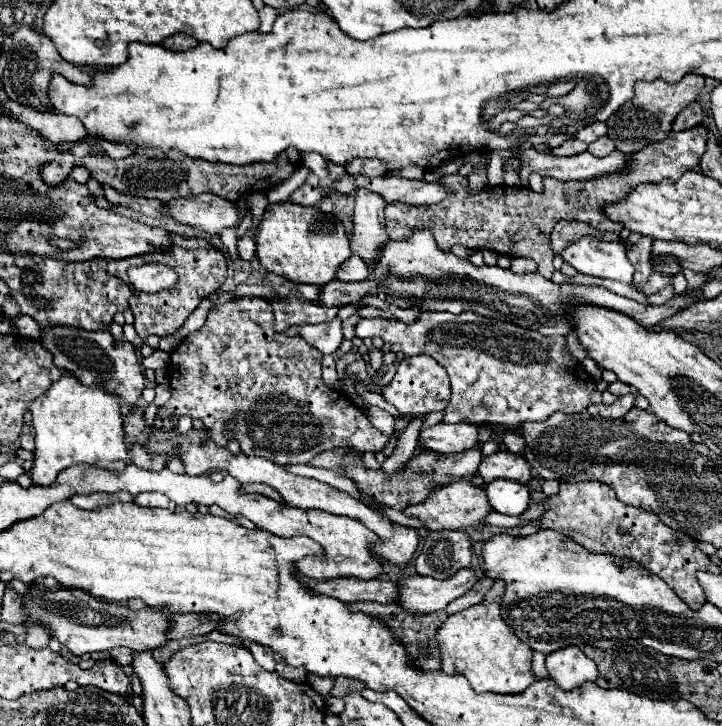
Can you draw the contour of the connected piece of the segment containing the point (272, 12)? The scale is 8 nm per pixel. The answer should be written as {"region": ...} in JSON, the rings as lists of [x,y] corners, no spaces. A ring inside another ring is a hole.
{"region":[[[265,6],[265,8],[261,8],[259,10],[259,18],[261,18],[261,32],[271,32],[271,28],[273,28],[273,22],[275,22],[275,18],[277,18],[279,14],[277,14],[277,10],[275,8],[271,8],[271,6]]]}

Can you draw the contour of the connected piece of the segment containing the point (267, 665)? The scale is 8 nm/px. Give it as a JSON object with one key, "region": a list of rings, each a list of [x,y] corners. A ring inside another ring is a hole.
{"region":[[[251,642],[249,644],[249,650],[253,654],[253,658],[265,668],[265,670],[275,670],[275,658],[273,658],[273,650],[263,646],[263,644],[257,644],[257,642]]]}

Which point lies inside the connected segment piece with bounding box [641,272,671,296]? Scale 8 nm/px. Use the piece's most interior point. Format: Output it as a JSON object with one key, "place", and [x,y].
{"place":[656,281]}

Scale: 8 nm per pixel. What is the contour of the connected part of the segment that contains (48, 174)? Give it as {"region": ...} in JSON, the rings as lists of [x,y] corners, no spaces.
{"region":[[[67,152],[67,156],[65,156],[63,162],[59,162],[59,164],[57,164],[57,162],[47,164],[47,166],[41,170],[45,184],[49,184],[49,186],[61,186],[61,184],[69,178],[71,170],[73,170],[77,164],[79,164],[79,160],[77,160],[73,154],[69,154],[69,152]]]}

